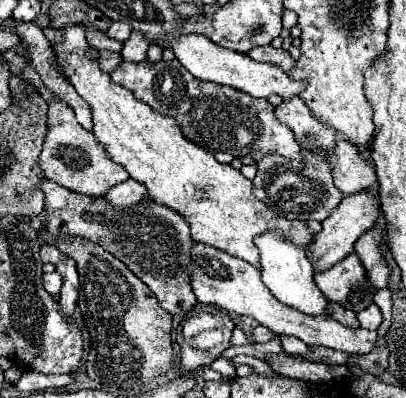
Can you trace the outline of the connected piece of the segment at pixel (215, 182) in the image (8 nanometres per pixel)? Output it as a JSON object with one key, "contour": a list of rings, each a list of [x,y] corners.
{"contour":[[[64,25],[60,31],[64,33],[64,41],[54,43],[52,47],[62,67],[62,75],[92,109],[92,133],[96,141],[108,151],[108,157],[114,163],[128,171],[132,179],[148,187],[150,199],[186,217],[194,241],[228,251],[256,267],[260,267],[260,253],[256,251],[254,237],[260,235],[260,231],[284,231],[292,243],[300,243],[308,249],[314,235],[304,221],[288,221],[276,215],[254,197],[252,181],[240,171],[218,163],[208,149],[190,143],[172,117],[160,115],[150,105],[138,101],[132,91],[114,83],[110,73],[100,69],[98,59],[90,55],[92,45],[88,45],[84,25]]]}

